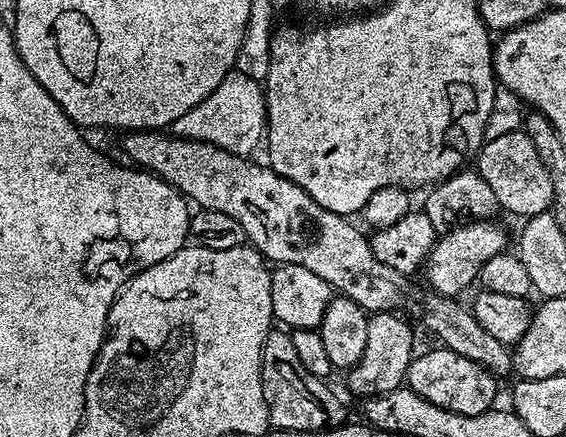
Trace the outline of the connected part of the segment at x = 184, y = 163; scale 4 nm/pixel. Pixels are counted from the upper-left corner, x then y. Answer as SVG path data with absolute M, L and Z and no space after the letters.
M158 130L127 132L122 135L122 138L123 150L127 153L126 161L128 163L163 178L196 207L213 212L225 212L225 216L233 216L233 220L237 220L237 224L241 224L244 239L254 246L267 259L268 263L288 262L297 264L301 268L309 268L309 272L321 276L321 280L325 280L325 284L329 284L336 295L353 300L362 310L406 312L412 319L420 318L424 328L429 333L436 334L446 349L473 360L474 363L485 367L496 376L502 376L507 372L509 374L512 371L512 351L508 345L496 340L479 325L466 305L461 306L458 303L459 300L450 295L438 294L435 290L424 288L422 285L420 285L421 287L414 286L408 275L397 272L397 268L389 268L389 264L381 264L381 260L377 260L377 256L373 256L370 237L366 233L363 235L351 223L354 221L350 217L337 212L329 212L329 208L321 208L321 204L317 204L317 200L313 200L313 196L309 196L309 192L305 192L305 188L297 188L297 184L293 184L293 180L285 180L285 176L273 172L270 166L266 164L258 166L257 163L251 162L255 160L242 154L230 154L213 144L194 142L188 138L177 138L170 133Z

